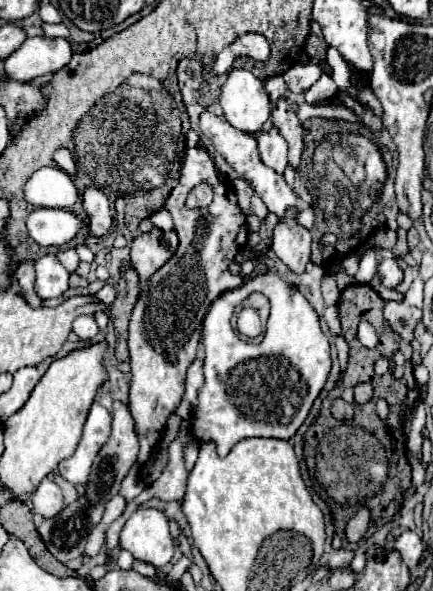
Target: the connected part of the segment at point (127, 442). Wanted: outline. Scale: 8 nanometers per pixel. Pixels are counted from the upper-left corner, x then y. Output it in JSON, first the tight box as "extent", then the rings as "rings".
{"extent":[38,402,140,564],"rings":[[[114,402],[112,416],[114,416],[112,434],[110,434],[108,442],[102,446],[102,450],[98,452],[98,456],[94,460],[90,480],[88,480],[88,488],[86,488],[86,496],[78,498],[74,504],[66,506],[58,516],[54,516],[50,520],[44,520],[38,526],[38,532],[40,532],[46,548],[50,550],[50,554],[54,558],[58,558],[60,562],[64,562],[64,564],[68,560],[74,560],[74,558],[84,554],[86,538],[88,538],[90,530],[100,522],[102,512],[104,512],[104,504],[114,494],[118,494],[122,478],[128,474],[130,466],[136,462],[136,456],[138,456],[140,444],[138,444],[138,436],[136,436],[136,428],[134,428],[134,418],[132,418],[128,406],[122,404],[122,402]]]}

